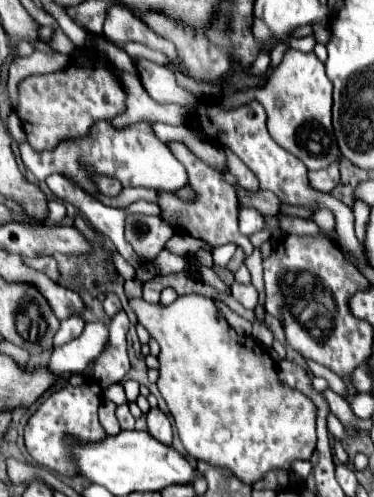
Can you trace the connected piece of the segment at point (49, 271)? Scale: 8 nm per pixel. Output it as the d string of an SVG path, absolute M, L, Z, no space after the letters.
M52 256L37 257L37 259L23 259L29 267L37 269L37 271L43 271L45 275L49 275L53 281L59 281L61 277L61 271L59 271L59 265Z

